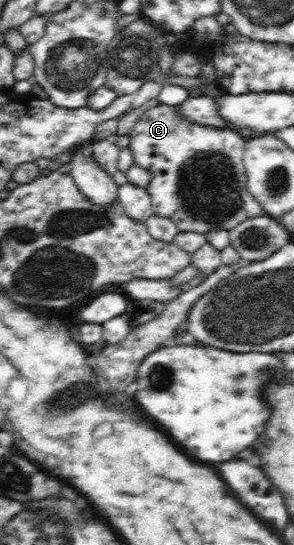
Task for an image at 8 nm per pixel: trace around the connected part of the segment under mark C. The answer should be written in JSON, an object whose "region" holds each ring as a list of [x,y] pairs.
{"region":[[[159,103],[146,110],[129,133],[129,148],[133,152],[134,165],[152,172],[152,180],[146,186],[152,201],[154,215],[169,218],[180,231],[209,233],[211,230],[229,231],[246,219],[262,215],[262,205],[252,197],[246,187],[246,174],[242,164],[247,138],[232,129],[221,129],[188,121],[178,113],[180,105]]]}

